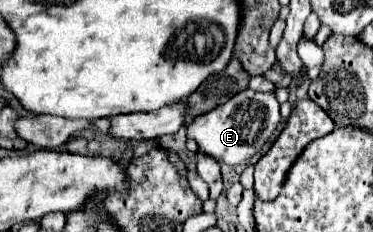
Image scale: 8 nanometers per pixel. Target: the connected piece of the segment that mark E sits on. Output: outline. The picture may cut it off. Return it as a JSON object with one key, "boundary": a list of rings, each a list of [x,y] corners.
{"boundary":[[[244,89],[236,93],[236,97],[228,99],[224,105],[218,105],[210,113],[198,117],[188,127],[188,137],[198,143],[198,149],[218,161],[228,165],[248,163],[248,159],[260,155],[262,145],[272,137],[280,123],[280,103],[274,93],[256,93],[252,89]]]}

